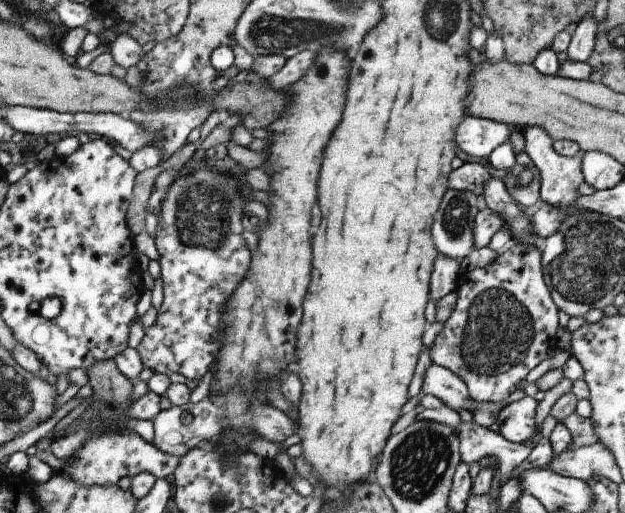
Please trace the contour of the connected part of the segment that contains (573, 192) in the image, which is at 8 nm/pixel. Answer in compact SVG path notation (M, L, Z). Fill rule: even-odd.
M527 126L521 128L521 131L525 138L525 151L530 156L532 162L534 162L534 165L538 167L538 172L540 172L540 199L544 200L546 204L554 206L554 208L560 208L560 210L570 208L581 196L581 194L578 194L578 188L580 188L582 182L585 182L582 174L582 155L584 152L577 153L571 160L570 158L560 156L554 150L552 138L542 128Z

